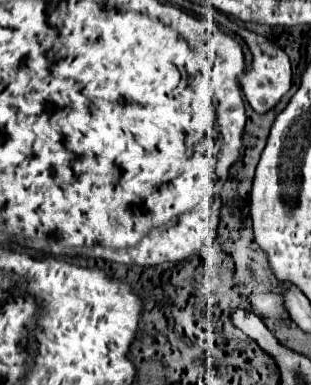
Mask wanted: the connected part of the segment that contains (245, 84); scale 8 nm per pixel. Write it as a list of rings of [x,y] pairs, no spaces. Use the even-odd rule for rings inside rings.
[[[233,25],[231,29],[233,29],[235,33],[239,33],[239,35],[247,41],[247,45],[249,45],[249,49],[251,49],[251,53],[253,53],[253,67],[251,67],[251,71],[245,73],[245,77],[241,77],[243,93],[245,93],[249,105],[251,105],[257,113],[267,113],[267,111],[271,111],[271,109],[283,99],[283,95],[291,89],[291,63],[289,63],[289,57],[287,57],[287,53],[285,53],[279,45],[275,45],[275,43],[269,41],[269,39],[265,39],[263,35],[257,35],[257,33],[253,33],[253,31],[247,31],[247,29],[235,27],[235,25]]]

